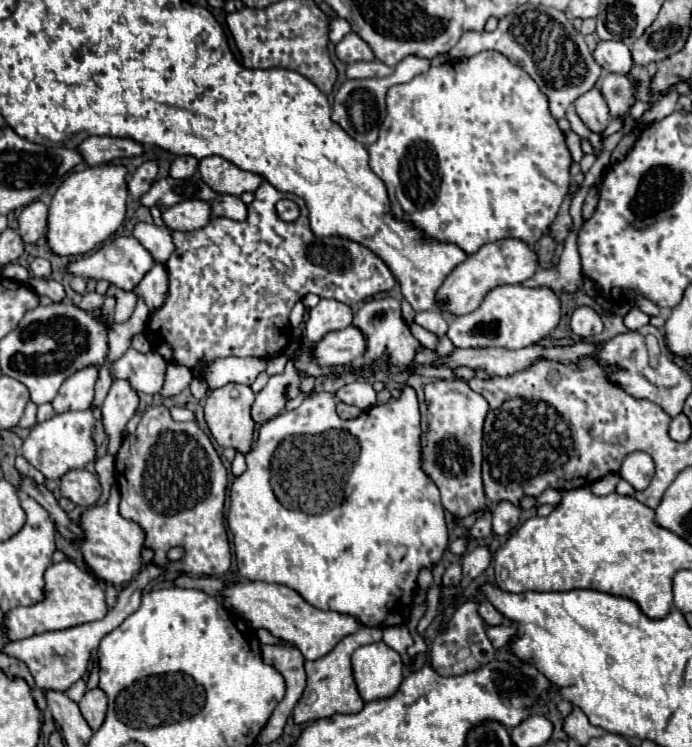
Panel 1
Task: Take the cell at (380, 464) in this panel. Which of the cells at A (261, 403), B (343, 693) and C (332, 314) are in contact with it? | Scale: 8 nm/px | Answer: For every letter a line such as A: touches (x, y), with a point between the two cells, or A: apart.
A: touches (272, 417)
B: touches (371, 626)
C: apart

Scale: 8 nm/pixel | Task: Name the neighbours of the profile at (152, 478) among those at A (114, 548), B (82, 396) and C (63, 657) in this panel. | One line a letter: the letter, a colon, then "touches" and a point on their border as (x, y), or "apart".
A: touches (128, 518)
B: apart
C: touches (158, 566)

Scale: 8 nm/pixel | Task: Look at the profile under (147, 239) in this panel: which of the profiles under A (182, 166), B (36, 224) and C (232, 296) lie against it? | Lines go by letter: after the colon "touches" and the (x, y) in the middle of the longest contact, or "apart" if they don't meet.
A: apart
B: apart
C: touches (174, 246)

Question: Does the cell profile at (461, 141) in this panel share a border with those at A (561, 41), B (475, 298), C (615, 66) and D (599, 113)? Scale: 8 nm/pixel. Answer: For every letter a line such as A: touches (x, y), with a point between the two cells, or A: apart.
A: touches (518, 66)
B: touches (502, 238)
C: apart
D: apart

